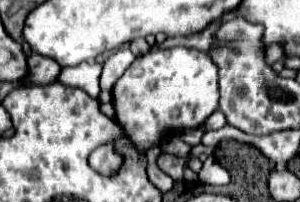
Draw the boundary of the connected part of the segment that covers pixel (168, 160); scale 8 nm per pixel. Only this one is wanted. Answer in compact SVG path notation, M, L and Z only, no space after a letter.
M161 152L157 159L158 167L177 182L184 178L185 160L177 156Z

